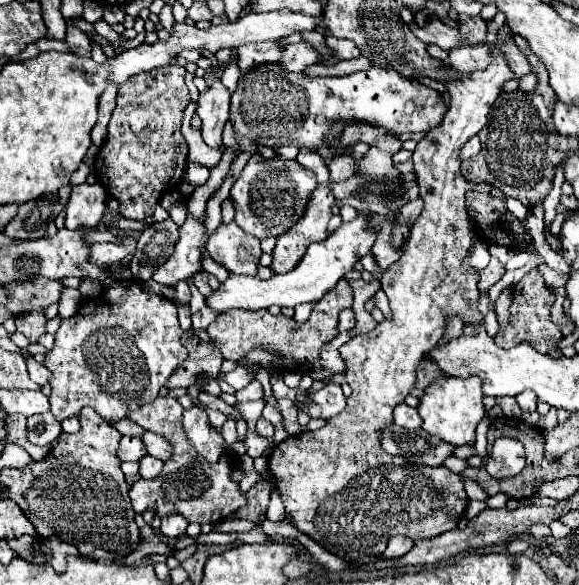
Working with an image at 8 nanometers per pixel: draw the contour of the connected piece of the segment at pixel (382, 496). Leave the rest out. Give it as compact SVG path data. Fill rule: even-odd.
M504 24L504 26L498 30L498 40L496 40L494 46L490 48L492 62L490 62L488 68L470 72L466 78L456 78L456 80L444 82L446 92L448 92L451 97L448 112L446 112L446 116L444 116L444 120L442 120L440 126L436 126L434 130L426 132L426 136L418 142L416 150L414 150L414 156L412 156L412 160L414 160L414 170L416 170L416 176L418 176L418 186L420 186L420 198L424 200L424 210L422 210L422 214L418 216L418 220L416 220L414 226L412 226L410 240L406 242L406 246L404 246L404 250L402 250L402 256L400 256L400 258L388 268L388 272L384 272L384 276L382 276L382 290L386 292L386 296L388 296L388 300L390 300L392 316L390 316L386 322L380 322L372 332L354 336L350 342L346 342L346 344L340 348L342 360L346 362L346 378L348 378L350 388L354 390L352 396L348 398L346 408L344 408L338 416L332 416L332 418L326 422L326 426L322 426L320 430L316 430L316 432L306 432L306 434L296 434L296 436L290 436L288 440L280 442L278 446L274 446L274 450L272 450L270 458L268 458L268 468L270 468L272 476L274 476L274 488L278 488L278 490L282 492L282 502L284 502L284 506L286 506L286 516L292 520L292 524L294 524L300 532L304 532L304 534L308 534L312 540L316 540L320 546L324 546L328 552L332 552L332 554L336 554L336 556L340 556L340 558L346 558L346 560L350 560L350 562L354 562L354 560L358 560L358 558L380 556L380 554L386 550L388 540L390 540L392 536L398 536L398 534L410 536L412 540L422 540L422 538L434 538L434 536L438 536L438 534L442 534L442 532L454 530L454 528L458 526L458 522L460 522L460 518L462 518L466 506L468 506L468 494L466 494L466 490L464 490L462 474L454 474L454 472L450 472L446 466L442 466L442 470L432 470L430 466L426 468L426 466L406 464L406 460L402 460L402 456L392 456L392 454L384 452L384 448L380 446L380 430L394 422L392 410L394 410L396 404L400 404L400 402L410 394L410 390L412 390L412 386L414 386L414 382L416 382L416 366L418 366L418 362L422 360L422 356L424 356L430 348L434 348L434 346L438 344L438 340L442 338L446 316L458 314L458 316L462 316L464 322L472 320L474 324L478 324L478 326L482 324L482 326L484 326L484 322L480 320L482 316L480 316L480 312L478 312L478 298L480 298L480 292L478 292L478 286L476 286L476 284L478 284L478 276L480 276L480 274L478 274L476 268L464 266L466 258L470 256L470 248L474 246L476 236L474 236L474 230L470 228L470 218L468 218L468 212L466 212L466 206L464 206L464 194L466 194L466 190L470 188L470 182L460 174L460 148L464 146L464 142L466 142L468 138L476 136L476 134L482 130L482 126L488 122L490 106L492 106L494 100L500 96L502 86L512 78L512 70L510 70L510 66L508 66L508 58L506 58L506 54L500 50L510 38L512 38L512 30L510 30L508 24Z

